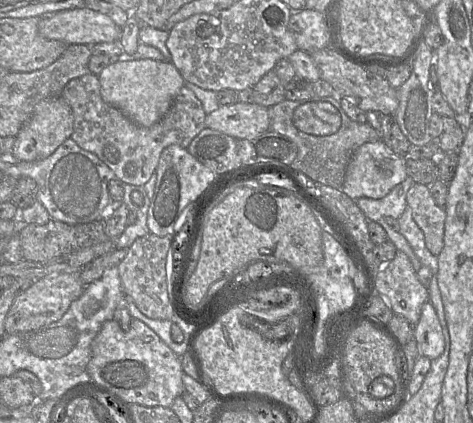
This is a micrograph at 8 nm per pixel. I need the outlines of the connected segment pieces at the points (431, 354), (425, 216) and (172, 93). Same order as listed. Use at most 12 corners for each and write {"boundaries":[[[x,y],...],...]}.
{"boundaries":[[[426,301],[414,327],[419,355],[430,360],[444,351],[437,313]],[[414,183],[407,206],[438,256],[444,244],[446,212],[429,185]],[[119,58],[99,74],[102,99],[139,126],[184,86],[172,62]]]}

